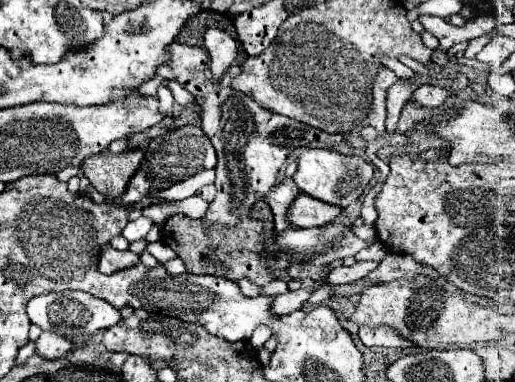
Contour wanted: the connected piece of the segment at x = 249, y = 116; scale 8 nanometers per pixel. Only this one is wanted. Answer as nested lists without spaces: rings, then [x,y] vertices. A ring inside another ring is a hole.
[[[174,42],[170,46],[172,58],[158,68],[156,78],[146,82],[138,92],[140,96],[154,96],[156,88],[160,86],[162,78],[178,80],[194,98],[202,98],[202,108],[200,108],[200,128],[204,134],[210,138],[212,146],[216,148],[218,154],[218,164],[216,164],[216,198],[210,202],[208,212],[204,214],[204,222],[214,224],[236,224],[240,218],[248,216],[252,204],[260,200],[274,184],[280,166],[288,158],[288,154],[298,148],[298,146],[308,146],[312,142],[326,142],[330,140],[328,132],[316,130],[308,124],[296,122],[294,118],[276,114],[272,110],[264,110],[248,98],[246,94],[240,94],[232,90],[232,78],[240,74],[238,66],[230,66],[224,76],[216,82],[210,82],[204,72],[208,68],[210,56],[206,50],[198,46],[186,46]],[[218,104],[218,106],[212,106]]]

